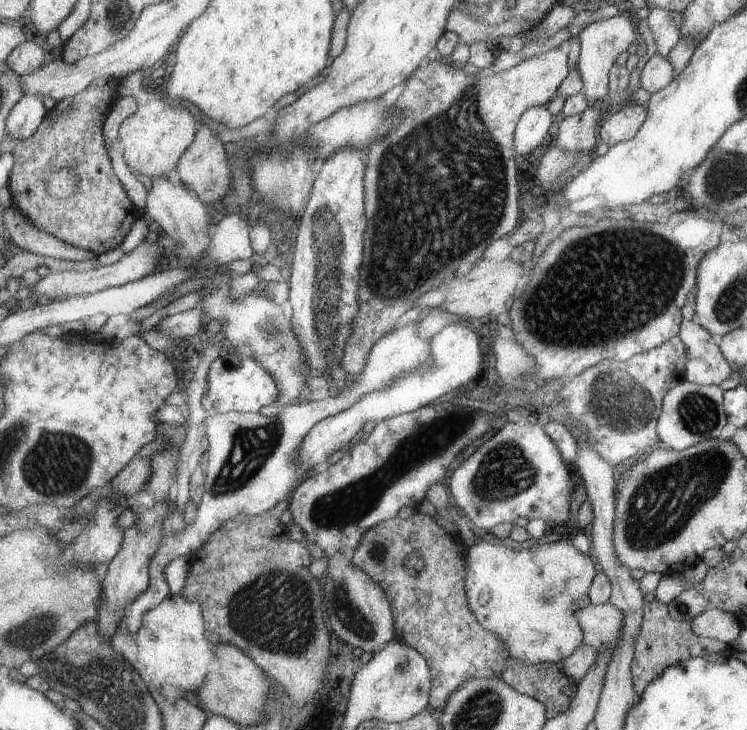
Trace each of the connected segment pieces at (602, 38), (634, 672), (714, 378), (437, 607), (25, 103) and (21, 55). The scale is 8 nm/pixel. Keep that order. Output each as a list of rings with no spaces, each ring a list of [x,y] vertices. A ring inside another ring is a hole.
[[[620,14],[600,20],[591,21],[585,28],[582,28],[577,35],[579,41],[579,54],[576,64],[577,72],[582,78],[581,96],[583,96],[587,106],[595,102],[598,106],[601,98],[607,94],[607,72],[609,66],[613,64],[613,58],[618,58],[623,50],[631,44],[633,40],[633,26],[629,24],[627,18]]]
[[[653,599],[642,606],[642,621],[634,642],[633,658],[630,662],[630,673],[634,692],[639,695],[654,679],[657,679],[672,664],[716,653],[728,648],[725,643],[698,637],[691,629],[690,623],[676,621],[669,613],[666,604]]]
[[[683,318],[678,335],[686,349],[685,380],[696,385],[718,385],[729,377],[729,364],[710,332],[695,320]]]
[[[417,510],[407,518],[394,516],[371,527],[361,536],[358,546],[348,554],[352,565],[383,589],[392,612],[394,638],[416,650],[425,659],[431,675],[428,708],[437,712],[446,706],[450,692],[467,679],[500,678],[506,658],[509,657],[502,640],[484,629],[469,608],[464,588],[463,550],[465,548],[458,536],[445,532],[433,517]]]
[[[25,95],[7,117],[6,134],[9,137],[26,139],[31,136],[39,123],[46,116],[42,98],[35,95]]]
[[[33,37],[15,48],[7,62],[18,75],[28,75],[35,72],[43,64],[45,58],[47,58],[47,53],[42,40]]]

